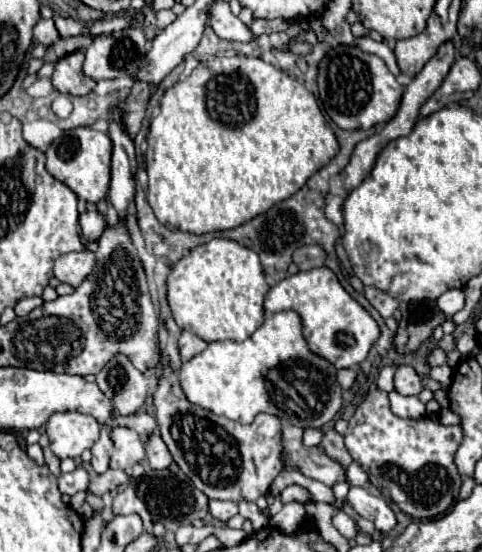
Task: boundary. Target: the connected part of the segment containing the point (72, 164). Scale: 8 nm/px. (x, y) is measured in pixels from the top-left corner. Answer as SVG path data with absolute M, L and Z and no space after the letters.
M75 128L63 132L61 138L57 138L49 150L47 150L47 170L65 186L69 186L77 198L97 204L103 200L109 192L109 180L111 180L111 152L113 144L109 134L97 132L93 128Z

